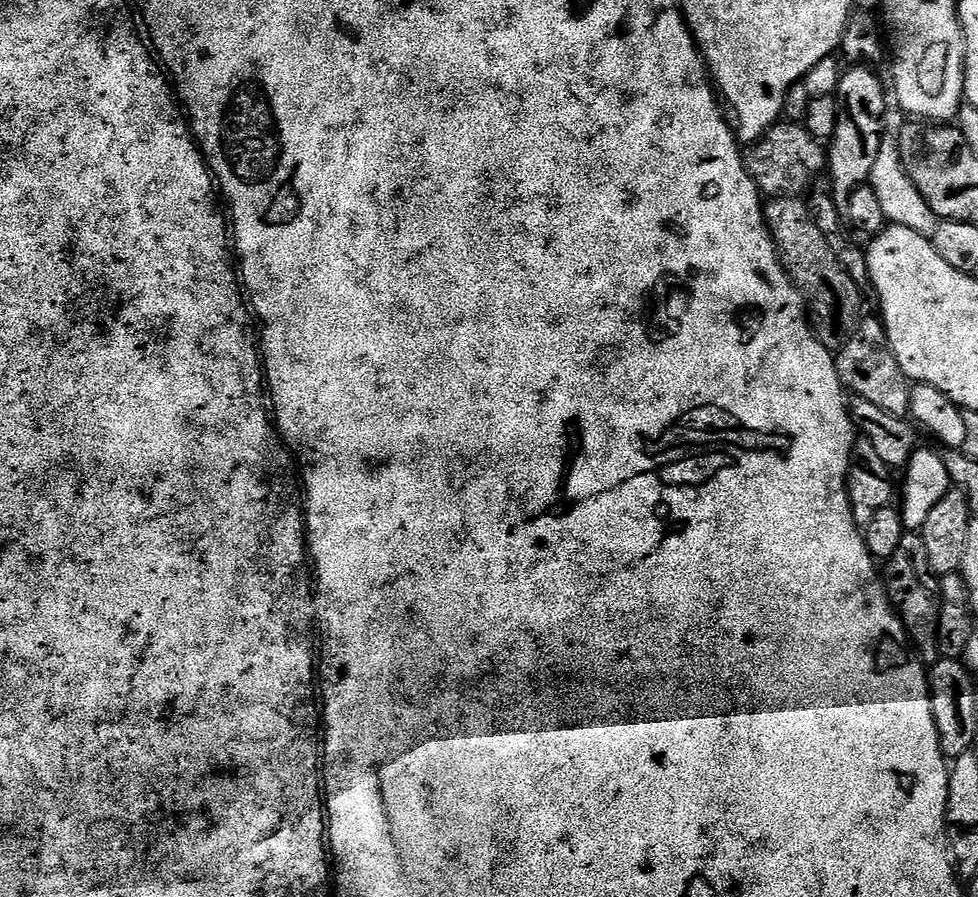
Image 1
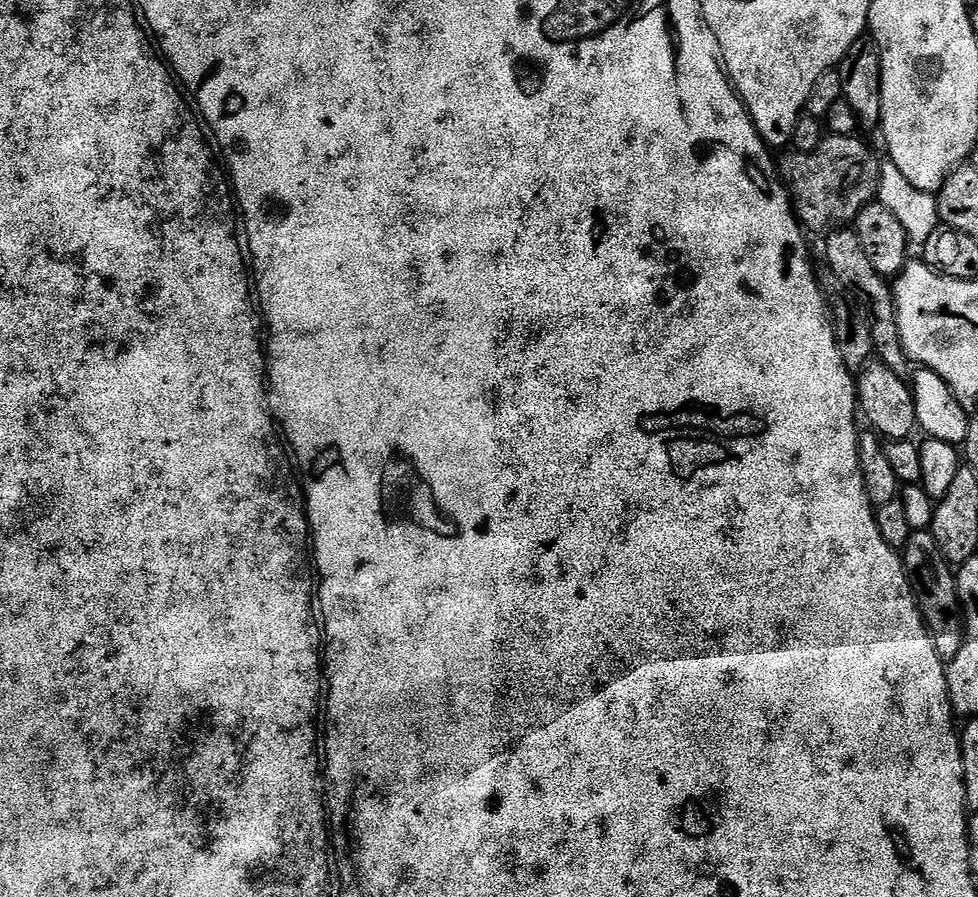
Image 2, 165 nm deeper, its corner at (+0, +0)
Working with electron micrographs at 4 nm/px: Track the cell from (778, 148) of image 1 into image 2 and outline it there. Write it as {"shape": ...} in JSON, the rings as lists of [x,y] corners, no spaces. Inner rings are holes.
{"shape":[[[825,135],[816,152],[798,152],[788,150],[779,157],[778,167],[780,179],[788,188],[788,194],[792,198],[792,207],[796,209],[796,217],[807,231],[823,233],[829,228],[842,226],[855,221],[868,203],[871,203],[880,189],[881,161],[868,148],[867,144],[860,140],[861,137],[848,135]]]}

